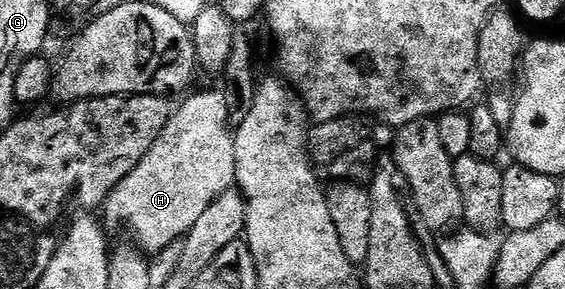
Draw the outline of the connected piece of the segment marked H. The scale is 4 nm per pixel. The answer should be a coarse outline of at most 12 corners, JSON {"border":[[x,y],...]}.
{"border":[[227,96],[178,104],[105,223],[173,247],[236,183]]}

